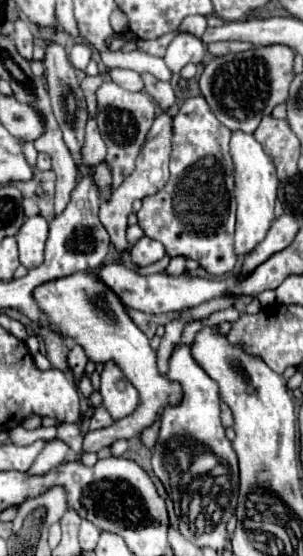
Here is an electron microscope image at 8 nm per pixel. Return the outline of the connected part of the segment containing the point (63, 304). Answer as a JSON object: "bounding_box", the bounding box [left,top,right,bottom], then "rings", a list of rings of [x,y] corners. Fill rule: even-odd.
{"bounding_box":[32,271,182,453],"rings":[[[94,271],[74,273],[62,279],[46,281],[32,291],[32,297],[38,303],[40,311],[46,315],[46,319],[58,327],[64,339],[70,339],[80,345],[86,357],[96,365],[104,365],[108,361],[116,363],[140,393],[140,403],[128,417],[112,423],[110,427],[86,433],[82,441],[82,453],[98,453],[100,449],[110,447],[118,439],[132,439],[140,435],[160,417],[160,413],[168,405],[174,407],[182,401],[180,383],[170,381],[158,371],[156,351],[150,347],[150,339],[130,319],[118,295]]]}

